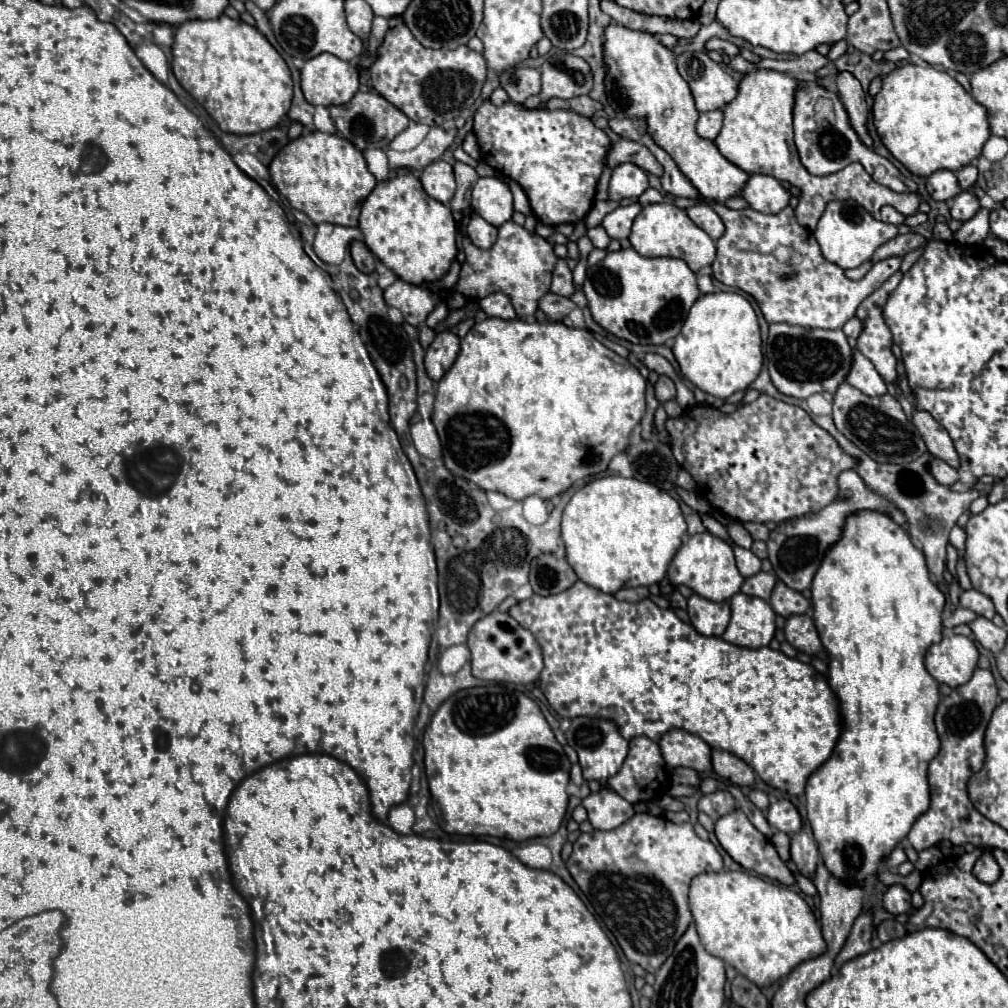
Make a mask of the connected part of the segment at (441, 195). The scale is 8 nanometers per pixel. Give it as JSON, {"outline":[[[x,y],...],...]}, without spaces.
{"outline":[[[443,159],[433,161],[431,165],[427,165],[421,173],[421,185],[425,189],[425,193],[437,201],[441,201],[443,205],[449,203],[449,199],[455,193],[455,177],[453,177],[453,167],[449,163],[445,163]]]}

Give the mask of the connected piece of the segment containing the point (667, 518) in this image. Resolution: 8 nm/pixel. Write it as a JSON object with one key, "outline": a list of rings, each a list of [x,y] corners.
{"outline":[[[607,475],[581,487],[567,503],[561,523],[567,561],[577,577],[611,595],[629,583],[637,583],[637,587],[659,583],[685,531],[683,513],[671,495],[655,485],[619,475]]]}

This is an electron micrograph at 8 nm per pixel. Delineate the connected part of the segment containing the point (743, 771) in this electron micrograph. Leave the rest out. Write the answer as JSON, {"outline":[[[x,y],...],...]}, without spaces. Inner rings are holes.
{"outline":[[[713,749],[713,769],[719,777],[739,785],[739,787],[751,787],[755,785],[755,771],[739,757],[727,753],[727,751],[715,751]]]}

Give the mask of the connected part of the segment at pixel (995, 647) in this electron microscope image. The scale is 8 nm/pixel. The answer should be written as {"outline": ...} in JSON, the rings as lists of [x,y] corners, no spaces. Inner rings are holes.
{"outline":[[[977,617],[969,627],[971,627],[975,639],[977,639],[985,649],[989,649],[991,653],[999,653],[999,651],[1005,647],[1007,631],[1005,631],[1003,627],[993,625],[989,619]]]}

